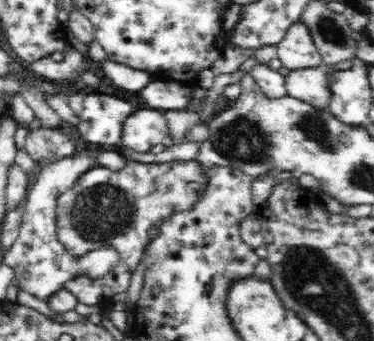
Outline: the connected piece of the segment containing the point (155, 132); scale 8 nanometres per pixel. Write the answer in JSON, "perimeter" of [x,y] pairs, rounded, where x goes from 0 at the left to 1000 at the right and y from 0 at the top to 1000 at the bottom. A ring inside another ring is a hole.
{"perimeter":[[[366,317],[334,346],[326,419],[334,434],[372,449],[390,449],[430,408],[447,402],[447,358],[433,323]]]}

